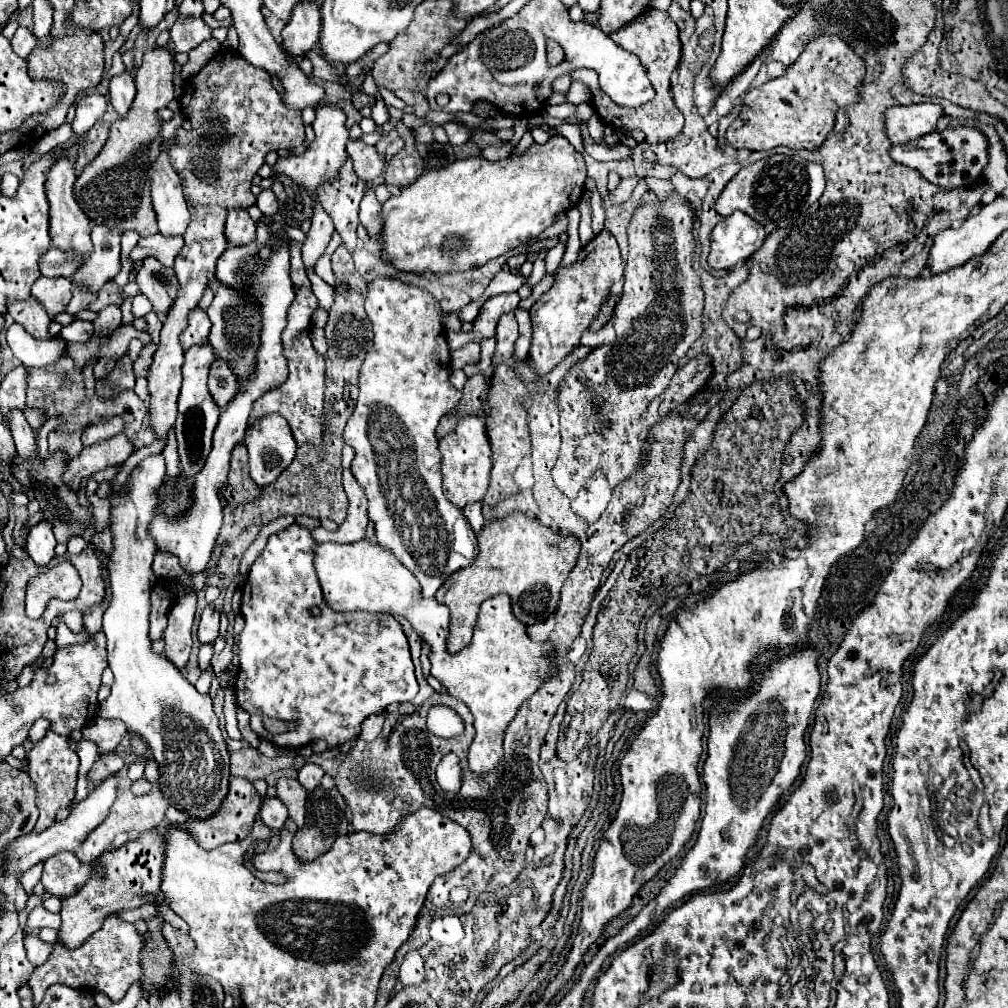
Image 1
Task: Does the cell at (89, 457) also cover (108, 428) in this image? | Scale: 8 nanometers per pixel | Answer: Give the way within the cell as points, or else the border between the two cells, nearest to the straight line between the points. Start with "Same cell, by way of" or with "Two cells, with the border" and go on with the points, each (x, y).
Two cells, with the border (84, 447), (93, 446), (97, 443), (102, 443), (104, 440), (109, 440), (110, 438), (117, 436), (118, 434), (124, 433)

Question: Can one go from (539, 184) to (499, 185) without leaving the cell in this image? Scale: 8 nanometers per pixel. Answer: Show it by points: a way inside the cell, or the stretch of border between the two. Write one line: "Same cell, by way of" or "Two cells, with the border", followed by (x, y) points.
Same cell, by way of (519, 183)

